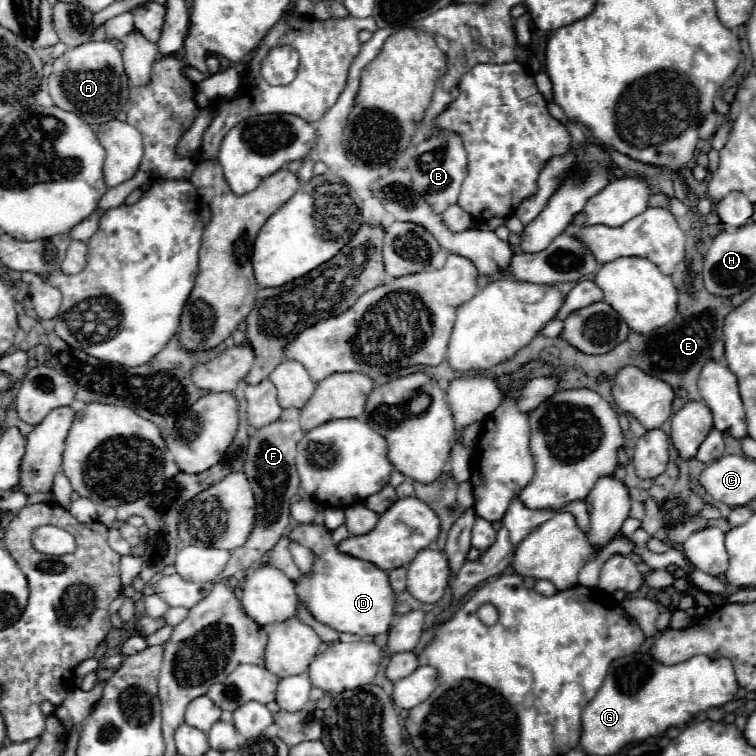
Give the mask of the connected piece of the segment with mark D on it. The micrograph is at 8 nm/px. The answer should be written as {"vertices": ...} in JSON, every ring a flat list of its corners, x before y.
{"vertices":[[298,524,290,530,290,542,306,546,316,556,312,570,302,574,296,582,296,594,300,604,318,622,334,628,336,632,358,636,376,636,390,630,394,620,394,592,384,570,378,570,372,562,340,552,332,542,332,532,324,524]]}

